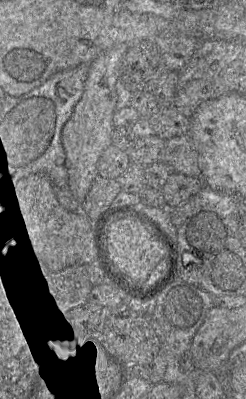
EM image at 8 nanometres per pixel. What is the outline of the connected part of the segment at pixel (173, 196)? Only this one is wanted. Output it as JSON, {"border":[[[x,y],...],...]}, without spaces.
{"border":[[[172,172],[160,190],[166,206],[172,209],[198,193],[203,186],[204,182],[201,177]]]}

